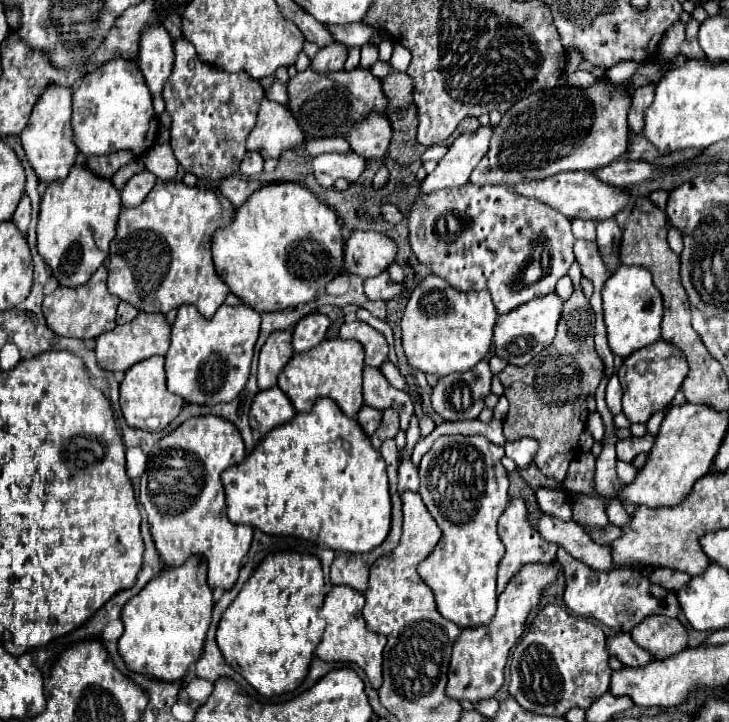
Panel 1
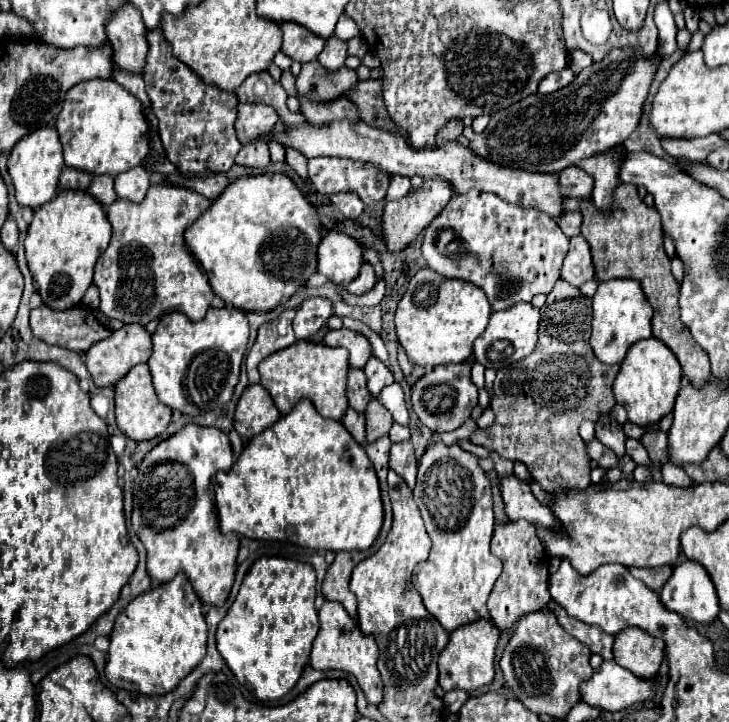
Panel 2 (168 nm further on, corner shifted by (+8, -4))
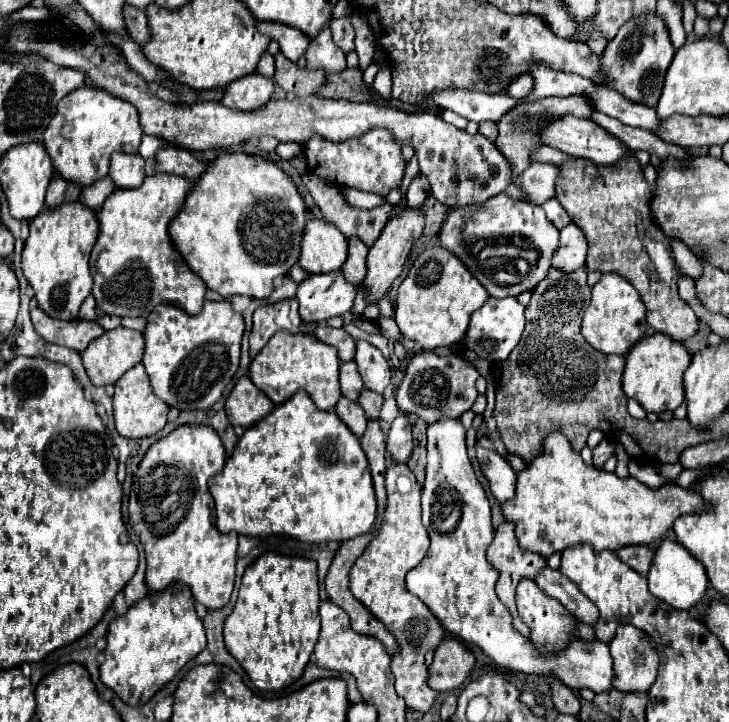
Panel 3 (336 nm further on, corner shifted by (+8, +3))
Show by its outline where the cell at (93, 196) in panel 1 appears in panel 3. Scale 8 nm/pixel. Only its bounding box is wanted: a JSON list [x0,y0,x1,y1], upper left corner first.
[23,202,99,318]

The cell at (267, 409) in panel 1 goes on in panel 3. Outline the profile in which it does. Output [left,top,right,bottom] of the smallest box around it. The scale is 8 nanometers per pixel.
[225,376,275,428]

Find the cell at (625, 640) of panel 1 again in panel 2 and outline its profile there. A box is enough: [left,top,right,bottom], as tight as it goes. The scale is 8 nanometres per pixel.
[547,599,613,659]

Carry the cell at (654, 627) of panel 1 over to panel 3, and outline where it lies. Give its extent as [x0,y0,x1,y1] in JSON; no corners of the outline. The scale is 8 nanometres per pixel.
[611,624,657,692]

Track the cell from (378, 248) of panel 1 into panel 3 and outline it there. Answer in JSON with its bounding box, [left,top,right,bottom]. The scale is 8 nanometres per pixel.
[299,218,347,274]

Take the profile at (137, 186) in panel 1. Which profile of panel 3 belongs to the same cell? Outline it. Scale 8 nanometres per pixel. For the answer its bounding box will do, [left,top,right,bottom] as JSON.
[109,154,145,188]

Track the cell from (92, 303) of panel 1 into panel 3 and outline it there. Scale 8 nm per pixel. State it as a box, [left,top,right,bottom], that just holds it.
[31,308,105,352]

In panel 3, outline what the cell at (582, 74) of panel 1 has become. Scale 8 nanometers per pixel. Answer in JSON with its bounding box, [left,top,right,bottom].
[507,74,535,98]

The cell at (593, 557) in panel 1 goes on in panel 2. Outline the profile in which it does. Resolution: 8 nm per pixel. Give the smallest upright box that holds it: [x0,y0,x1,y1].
[499,475,559,529]

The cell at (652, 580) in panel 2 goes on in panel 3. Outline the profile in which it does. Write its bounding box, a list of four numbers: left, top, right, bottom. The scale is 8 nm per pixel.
[617,546,653,576]

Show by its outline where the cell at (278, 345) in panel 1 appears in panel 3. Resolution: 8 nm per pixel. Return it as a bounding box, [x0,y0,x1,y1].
[249,298,302,358]

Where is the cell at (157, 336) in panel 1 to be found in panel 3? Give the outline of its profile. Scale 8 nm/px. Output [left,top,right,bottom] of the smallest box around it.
[83,328,145,386]

